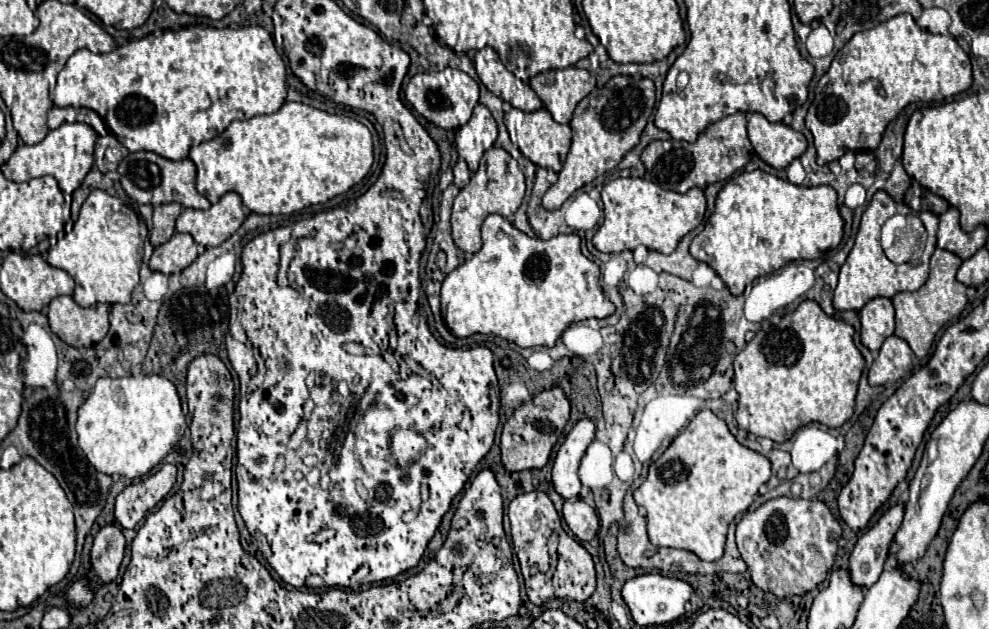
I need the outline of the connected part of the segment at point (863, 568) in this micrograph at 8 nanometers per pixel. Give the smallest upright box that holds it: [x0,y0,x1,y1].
[848,504,904,588]

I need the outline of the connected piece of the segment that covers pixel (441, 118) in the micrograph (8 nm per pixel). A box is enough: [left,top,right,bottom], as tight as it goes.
[404,68,478,130]

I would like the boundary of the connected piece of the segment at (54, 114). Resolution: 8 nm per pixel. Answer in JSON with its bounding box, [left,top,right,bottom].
[48,106,76,130]

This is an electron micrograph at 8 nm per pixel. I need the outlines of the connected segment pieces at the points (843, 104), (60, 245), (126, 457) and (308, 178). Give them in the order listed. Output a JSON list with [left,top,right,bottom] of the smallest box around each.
[[806,14,972,164],[47,190,146,306],[78,376,186,478],[190,102,372,214]]

